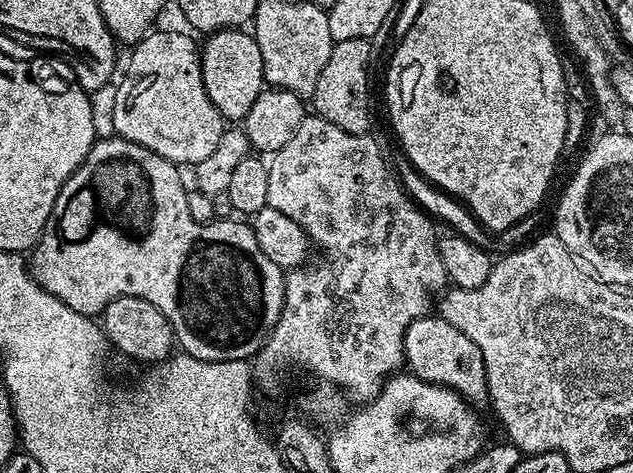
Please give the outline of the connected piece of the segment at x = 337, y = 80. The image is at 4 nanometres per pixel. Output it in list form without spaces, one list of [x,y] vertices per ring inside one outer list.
[[[368,37],[336,42],[331,59],[327,59],[319,83],[315,83],[315,91],[311,94],[312,112],[348,133],[368,134],[373,121],[369,114],[369,60],[373,57],[373,49],[369,45],[372,44]]]

